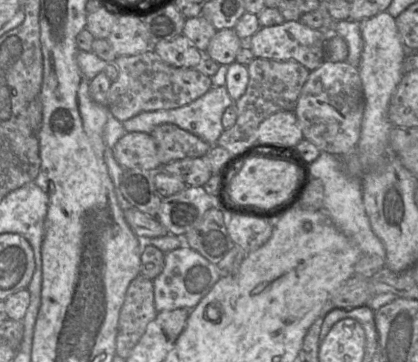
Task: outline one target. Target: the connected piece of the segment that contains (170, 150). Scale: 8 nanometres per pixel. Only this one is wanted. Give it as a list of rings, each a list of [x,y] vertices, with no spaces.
[[[161,124],[150,133],[162,166],[176,160],[205,156],[212,146],[174,124]]]

